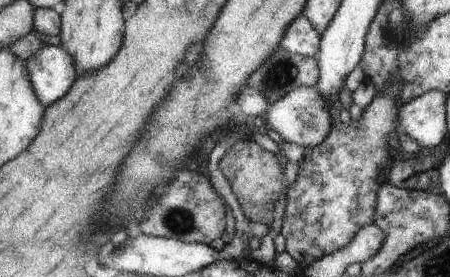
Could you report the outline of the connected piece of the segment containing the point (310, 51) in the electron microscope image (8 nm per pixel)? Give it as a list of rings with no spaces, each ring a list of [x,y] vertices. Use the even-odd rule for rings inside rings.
[[[299,16],[295,18],[295,22],[291,22],[291,30],[287,30],[281,40],[283,49],[308,57],[316,56],[321,44],[321,33],[310,19],[304,16]]]

